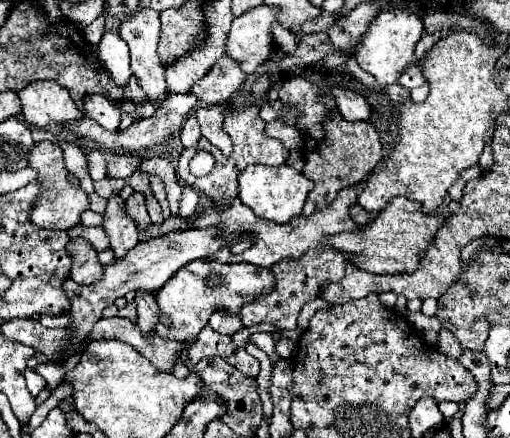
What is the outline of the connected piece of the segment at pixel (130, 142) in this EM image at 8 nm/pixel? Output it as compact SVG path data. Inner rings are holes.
M173 93L173 95L167 99L165 107L161 107L153 117L143 119L143 121L135 121L127 131L107 131L107 129L103 129L99 123L95 123L95 121L89 119L89 117L79 119L79 121L73 121L73 123L65 123L65 127L69 127L71 131L75 131L77 135L81 135L81 137L85 137L85 139L89 139L89 141L101 143L105 149L111 149L111 151L117 151L117 153L123 153L123 151L127 151L127 153L137 153L137 151L141 151L141 149L151 149L151 147L155 147L155 145L161 145L161 143L165 143L171 135L179 133L179 131L181 131L181 123L185 123L187 115L189 115L197 105L199 105L199 99L197 99L193 93L185 93L185 95Z

